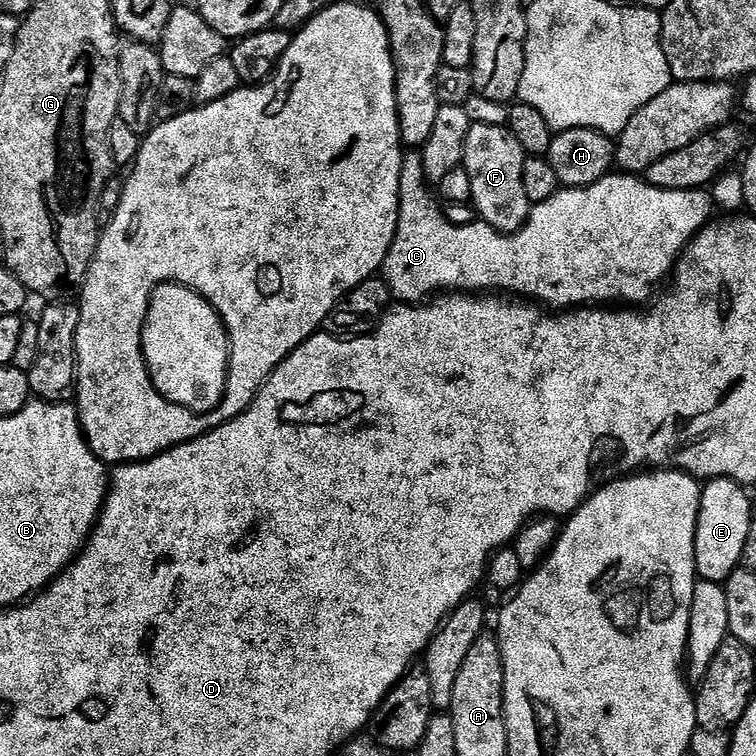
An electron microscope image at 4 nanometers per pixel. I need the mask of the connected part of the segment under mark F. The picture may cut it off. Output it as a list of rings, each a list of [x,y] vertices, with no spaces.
[[[472,124],[468,135],[466,135],[464,161],[462,167],[466,174],[470,174],[470,190],[472,198],[471,207],[476,207],[476,212],[483,223],[499,232],[516,232],[528,220],[532,212],[531,202],[526,198],[526,185],[522,183],[522,166],[526,159],[526,153],[522,146],[518,146],[518,138],[506,126],[482,126]]]

